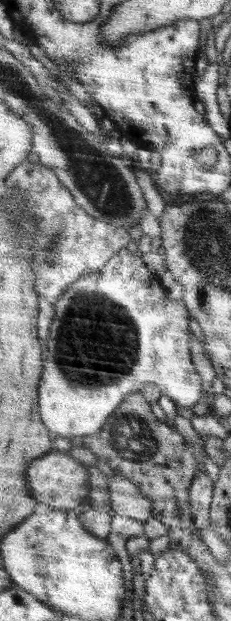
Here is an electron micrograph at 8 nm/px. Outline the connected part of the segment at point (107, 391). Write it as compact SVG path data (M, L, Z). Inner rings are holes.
M122 246L106 263L105 267L99 272L89 273L77 279L70 284L65 292L60 296L60 301L56 300L53 304L55 307L54 319L51 323L52 335L48 337L46 349L46 377L42 377L42 421L46 421L46 425L50 425L50 431L54 431L60 437L89 436L93 433L100 432L113 412L123 403L127 395L131 393L142 392L148 383L154 383L161 391L161 395L170 397L177 405L192 408L202 397L202 383L200 377L194 369L194 363L190 359L190 340L188 335L188 319L192 321L188 315L188 309L181 300L166 299L166 291L160 285L160 279L150 273L150 270L142 263L140 257L132 255L126 250L126 246Z

